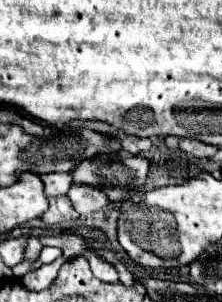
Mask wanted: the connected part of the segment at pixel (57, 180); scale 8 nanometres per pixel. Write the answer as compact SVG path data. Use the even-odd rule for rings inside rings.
M51 172L47 176L41 176L45 184L47 196L65 196L71 188L71 174L67 172Z

